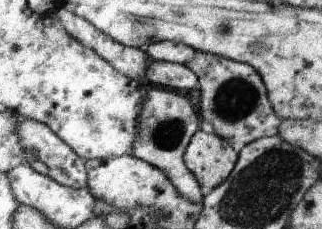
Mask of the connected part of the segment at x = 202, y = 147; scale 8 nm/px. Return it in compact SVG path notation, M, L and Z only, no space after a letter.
M199 128L189 139L182 158L201 190L208 192L229 177L238 154L226 139Z

